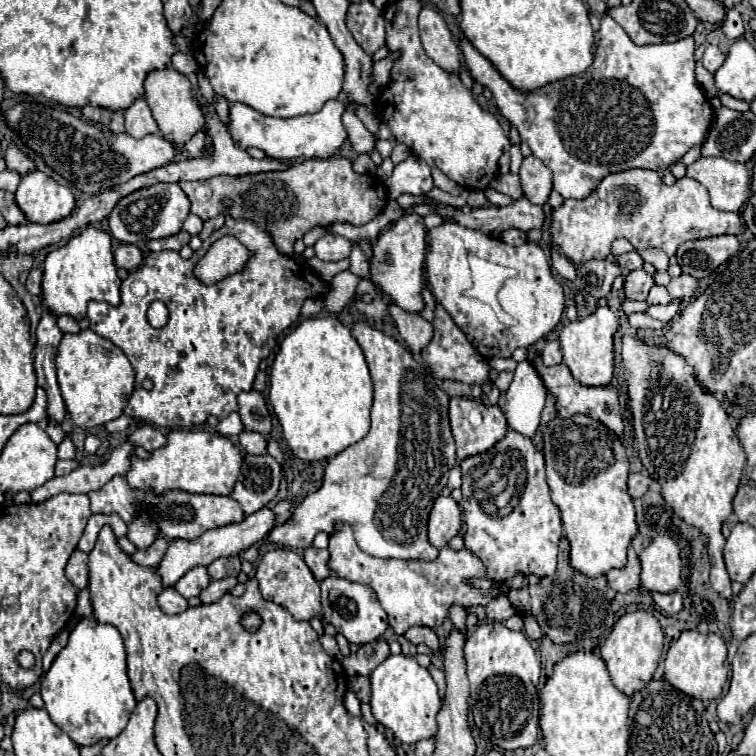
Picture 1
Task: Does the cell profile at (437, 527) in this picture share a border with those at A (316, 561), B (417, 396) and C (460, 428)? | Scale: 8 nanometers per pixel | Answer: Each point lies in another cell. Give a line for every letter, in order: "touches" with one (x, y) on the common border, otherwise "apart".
A: apart
B: touches (427, 524)
C: apart

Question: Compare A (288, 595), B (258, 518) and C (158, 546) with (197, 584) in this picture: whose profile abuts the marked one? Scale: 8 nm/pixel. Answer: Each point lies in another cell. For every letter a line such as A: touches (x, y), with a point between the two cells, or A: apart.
A: apart
B: touches (187, 571)
C: apart

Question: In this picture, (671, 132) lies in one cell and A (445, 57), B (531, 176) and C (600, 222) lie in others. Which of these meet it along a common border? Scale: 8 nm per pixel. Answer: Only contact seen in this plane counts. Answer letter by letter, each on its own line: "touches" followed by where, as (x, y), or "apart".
A: touches (460, 50)
B: touches (546, 166)
C: touches (610, 173)

